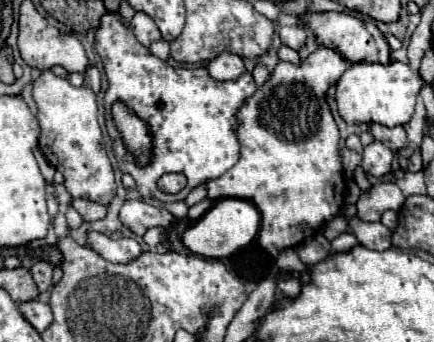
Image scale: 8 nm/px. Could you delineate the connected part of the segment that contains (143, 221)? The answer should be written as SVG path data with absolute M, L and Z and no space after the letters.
M127 200L121 206L119 220L123 222L125 228L135 232L137 236L143 236L149 228L155 228L155 226L169 230L177 222L175 216L167 208L151 206L151 204L145 204L141 200Z

